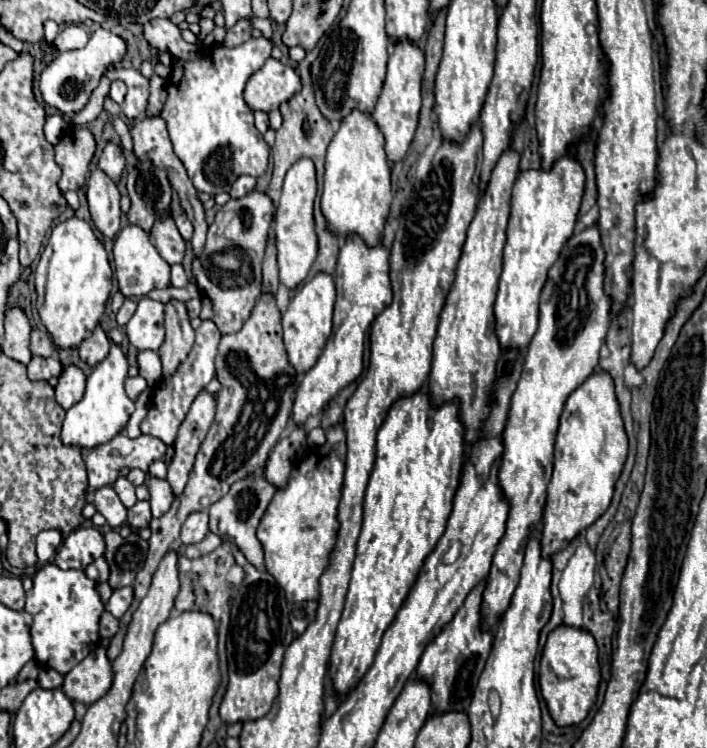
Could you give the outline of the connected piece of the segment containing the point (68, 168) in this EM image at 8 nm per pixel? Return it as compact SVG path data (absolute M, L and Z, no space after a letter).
M76 128L54 146L54 160L62 168L62 176L58 180L58 188L62 192L80 190L84 186L94 152L96 142L88 128Z

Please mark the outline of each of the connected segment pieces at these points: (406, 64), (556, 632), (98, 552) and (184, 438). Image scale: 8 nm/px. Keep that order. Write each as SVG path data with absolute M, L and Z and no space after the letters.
M394 44L394 52L388 58L388 72L386 72L386 80L384 80L384 88L382 94L378 98L378 104L372 112L372 120L376 122L376 126L380 128L380 132L384 134L384 150L386 150L386 158L388 162L400 162L408 148L410 142L414 138L414 130L418 124L418 112L420 112L420 104L422 104L422 96L420 96L420 80L422 80L422 72L424 72L424 54L418 46L414 44Z
M566 624L556 626L544 644L538 684L542 698L548 704L548 710L558 726L580 724L592 704L596 702L598 684L600 684L600 664L598 664L598 648L594 636L584 628L572 628Z
M82 526L64 540L54 562L62 570L84 570L104 554L104 548L104 536L92 526Z
M202 390L196 396L196 400L192 402L188 416L178 430L178 438L174 442L176 452L174 452L172 464L168 466L168 482L174 490L174 494L180 494L180 490L184 490L184 486L188 482L188 474L192 470L194 456L196 456L200 444L204 442L208 428L214 420L214 412L216 412L214 408L216 408L214 396L210 396L206 390Z

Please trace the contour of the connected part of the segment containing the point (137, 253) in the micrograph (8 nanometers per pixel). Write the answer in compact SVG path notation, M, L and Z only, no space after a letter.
M128 224L120 230L114 242L114 264L116 278L124 296L144 296L152 288L168 288L170 286L170 264L156 252L150 242L150 234L140 226Z

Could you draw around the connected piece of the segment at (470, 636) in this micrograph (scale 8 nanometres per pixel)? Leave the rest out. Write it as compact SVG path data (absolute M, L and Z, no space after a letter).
M478 584L470 594L468 598L464 600L462 608L456 612L456 616L452 618L450 624L444 626L444 630L436 636L434 642L430 642L430 646L424 650L420 662L418 662L418 668L416 668L416 678L418 680L424 680L430 688L430 698L432 698L432 712L434 714L446 714L446 712L466 712L470 702L472 702L472 694L476 690L476 684L478 684L478 678L484 670L484 664L486 664L486 658L490 654L490 648L492 648L492 634L480 634L480 630L476 630L476 626L480 626L480 586L484 584Z

